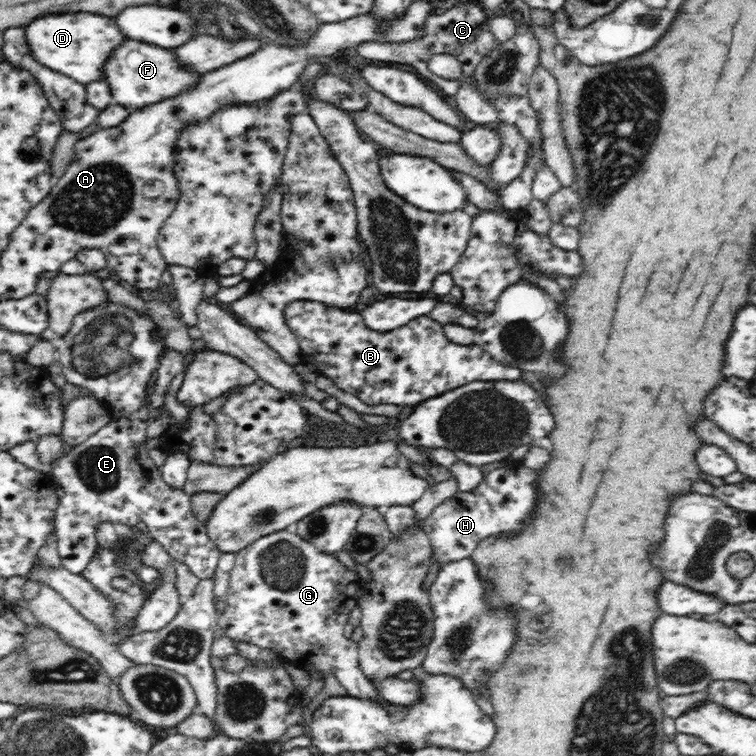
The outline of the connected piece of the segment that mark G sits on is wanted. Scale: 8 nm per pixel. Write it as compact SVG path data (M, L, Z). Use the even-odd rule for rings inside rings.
M293 528L272 532L236 553L235 565L230 572L227 606L218 614L217 626L224 628L226 636L234 642L244 641L272 649L284 662L304 668L308 673L314 670L323 676L334 675L354 698L385 702L359 667L357 643L344 636L348 615L359 604L365 592L364 584L355 570L344 567L336 556L318 552L308 541L300 539Z

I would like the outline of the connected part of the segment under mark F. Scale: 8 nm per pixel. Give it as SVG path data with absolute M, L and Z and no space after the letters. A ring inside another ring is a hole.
M124 39L115 48L116 52L104 62L104 74L110 87L113 104L128 108L142 108L160 102L168 97L176 96L193 87L202 75L184 69L178 59L169 51L156 44L148 44L139 40Z

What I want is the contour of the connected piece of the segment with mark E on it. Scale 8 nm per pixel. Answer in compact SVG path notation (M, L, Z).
M114 417L112 422L108 422L106 426L100 428L99 432L92 434L86 442L80 444L80 446L69 448L66 451L65 456L56 458L54 462L51 462L52 471L51 477L54 481L59 484L59 487L64 491L64 496L59 499L59 507L55 510L55 530L57 531L57 550L60 556L60 564L62 567L67 568L70 572L74 574L81 574L81 572L87 567L89 560L96 556L96 552L100 546L98 545L98 539L96 539L96 529L97 526L104 521L112 521L114 523L122 523L128 526L134 526L140 521L144 521L147 524L148 532L153 538L163 547L163 550L176 561L180 561L188 565L190 573L196 574L198 580L212 579L214 578L216 566L218 566L218 560L222 552L216 547L216 544L210 540L205 523L200 522L194 515L191 509L191 496L186 494L184 490L178 491L172 487L168 487L168 484L164 483L162 479L161 470L158 466L155 466L152 459L150 459L149 451L146 450L145 445L147 444L146 429L148 427L148 422L142 420L129 420L127 417Z

